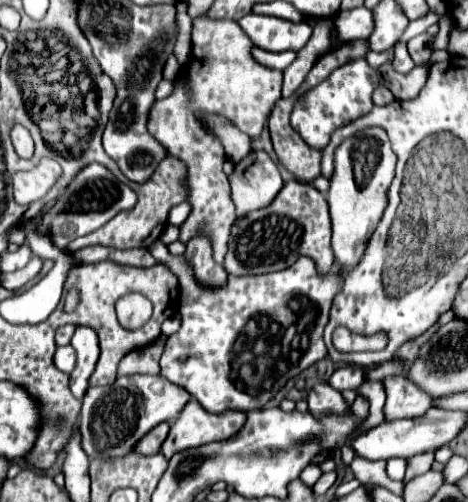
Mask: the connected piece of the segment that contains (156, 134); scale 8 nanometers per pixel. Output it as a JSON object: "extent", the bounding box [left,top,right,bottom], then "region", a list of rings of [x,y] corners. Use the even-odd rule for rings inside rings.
{"extent":[148,17,282,263],"region":[[[196,17],[194,19],[194,29],[192,29],[192,53],[190,53],[190,63],[186,63],[180,69],[180,75],[174,79],[174,91],[166,99],[156,99],[150,107],[148,115],[148,131],[150,135],[166,149],[170,157],[176,157],[184,161],[186,165],[186,179],[182,185],[186,187],[186,201],[190,203],[192,211],[190,217],[180,225],[180,239],[182,243],[188,243],[188,227],[204,227],[204,233],[212,241],[212,255],[216,263],[224,263],[226,255],[226,245],[230,237],[230,227],[236,221],[234,213],[234,203],[230,199],[230,185],[228,179],[222,171],[222,163],[226,161],[224,147],[220,139],[206,127],[202,121],[202,115],[220,115],[226,117],[234,127],[238,127],[242,133],[248,133],[250,137],[260,137],[264,123],[268,121],[274,103],[280,99],[280,87],[282,87],[282,73],[276,69],[268,69],[260,65],[252,57],[252,45],[248,35],[240,29],[236,21],[230,19],[206,19],[206,17]]]}

